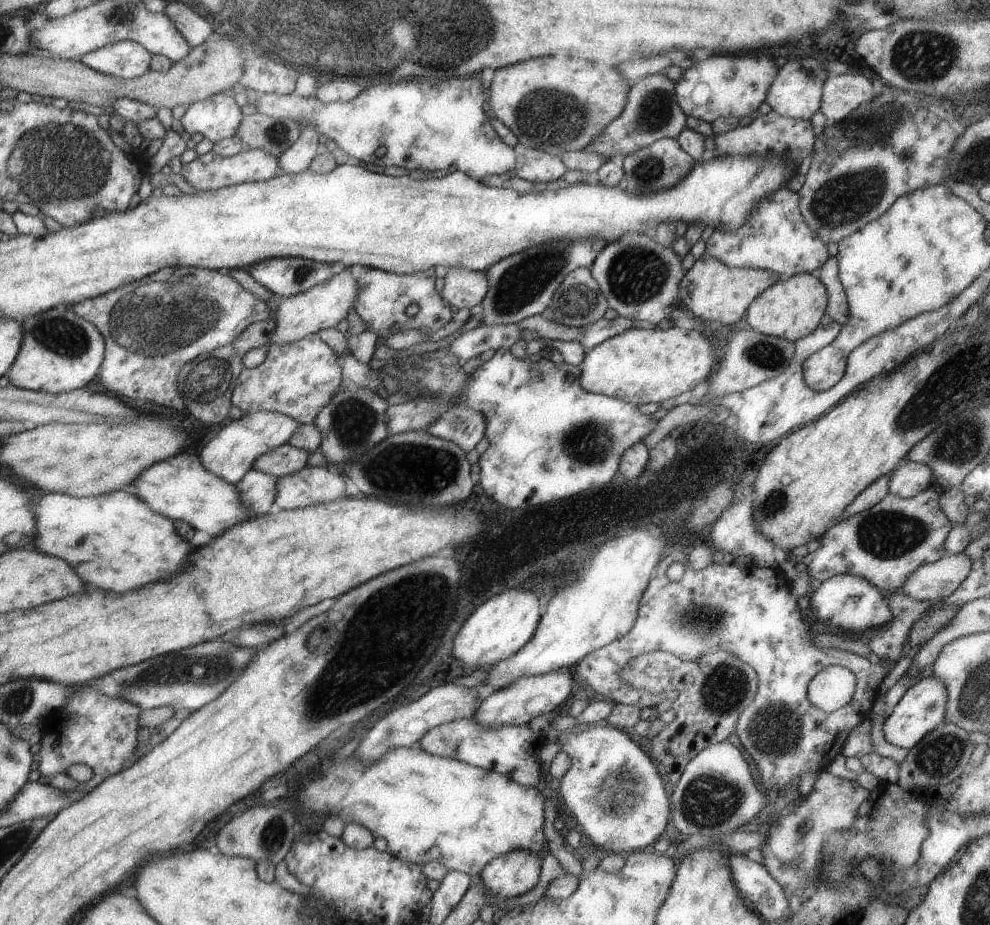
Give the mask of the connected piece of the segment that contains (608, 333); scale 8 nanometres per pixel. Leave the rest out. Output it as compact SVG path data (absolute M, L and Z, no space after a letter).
M618 315L615 319L607 320L602 317L600 320L588 324L584 327L584 334L580 338L580 343L586 351L589 351L594 346L598 346L604 340L620 335L628 328L634 326L634 319L624 318Z

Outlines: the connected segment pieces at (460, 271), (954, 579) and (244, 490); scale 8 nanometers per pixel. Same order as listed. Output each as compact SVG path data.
M460 266L448 267L444 281L439 284L440 296L456 308L472 308L481 304L490 290L486 270L466 270Z
M966 553L944 555L940 560L920 566L904 583L902 590L914 600L942 600L950 596L970 574L972 560Z
M250 469L234 488L240 494L240 504L244 504L250 514L263 515L269 512L276 498L276 482L277 476Z

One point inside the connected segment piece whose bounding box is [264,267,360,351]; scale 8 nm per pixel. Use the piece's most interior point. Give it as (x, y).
(323, 306)

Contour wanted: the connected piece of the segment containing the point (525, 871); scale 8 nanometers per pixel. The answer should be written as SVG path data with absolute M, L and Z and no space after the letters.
M512 850L490 860L480 873L482 882L500 899L514 899L539 882L542 858L536 852Z

